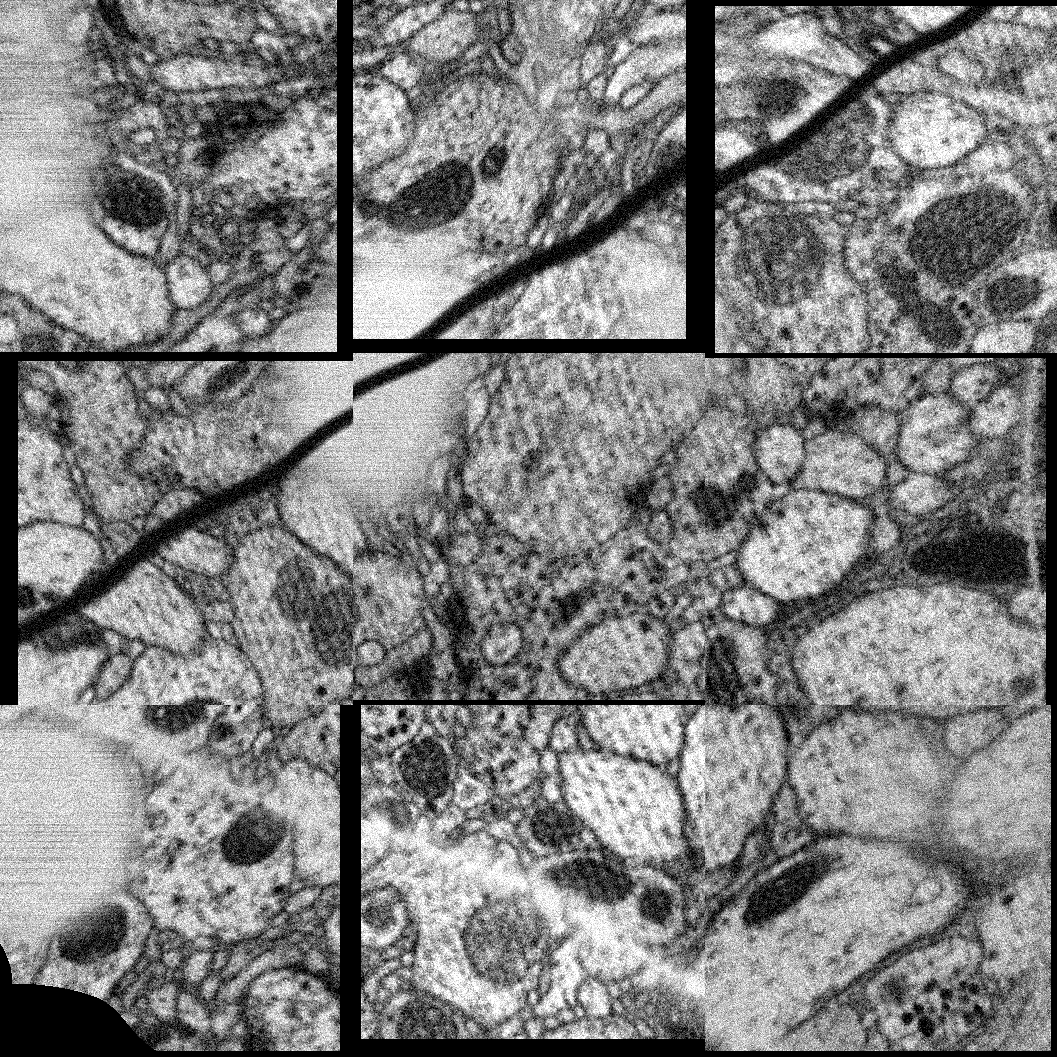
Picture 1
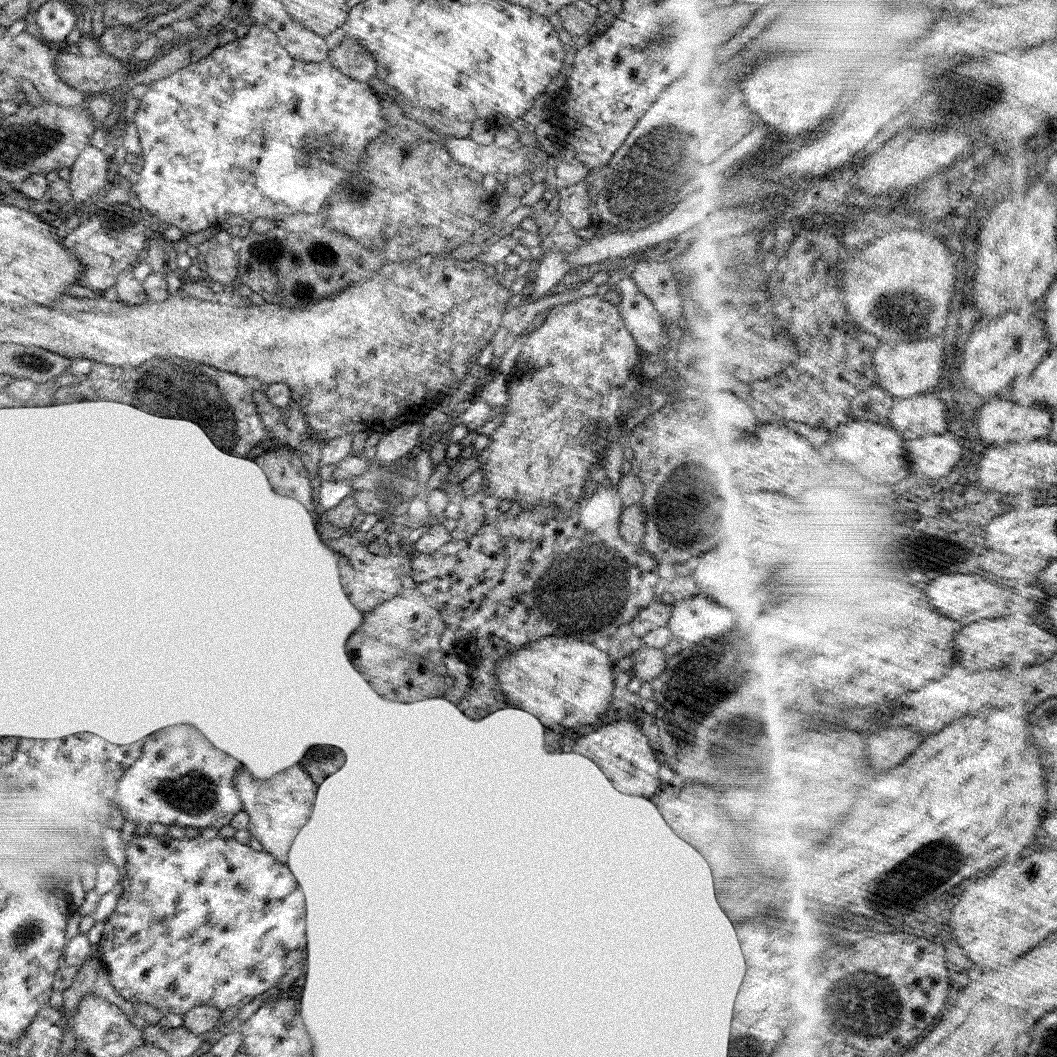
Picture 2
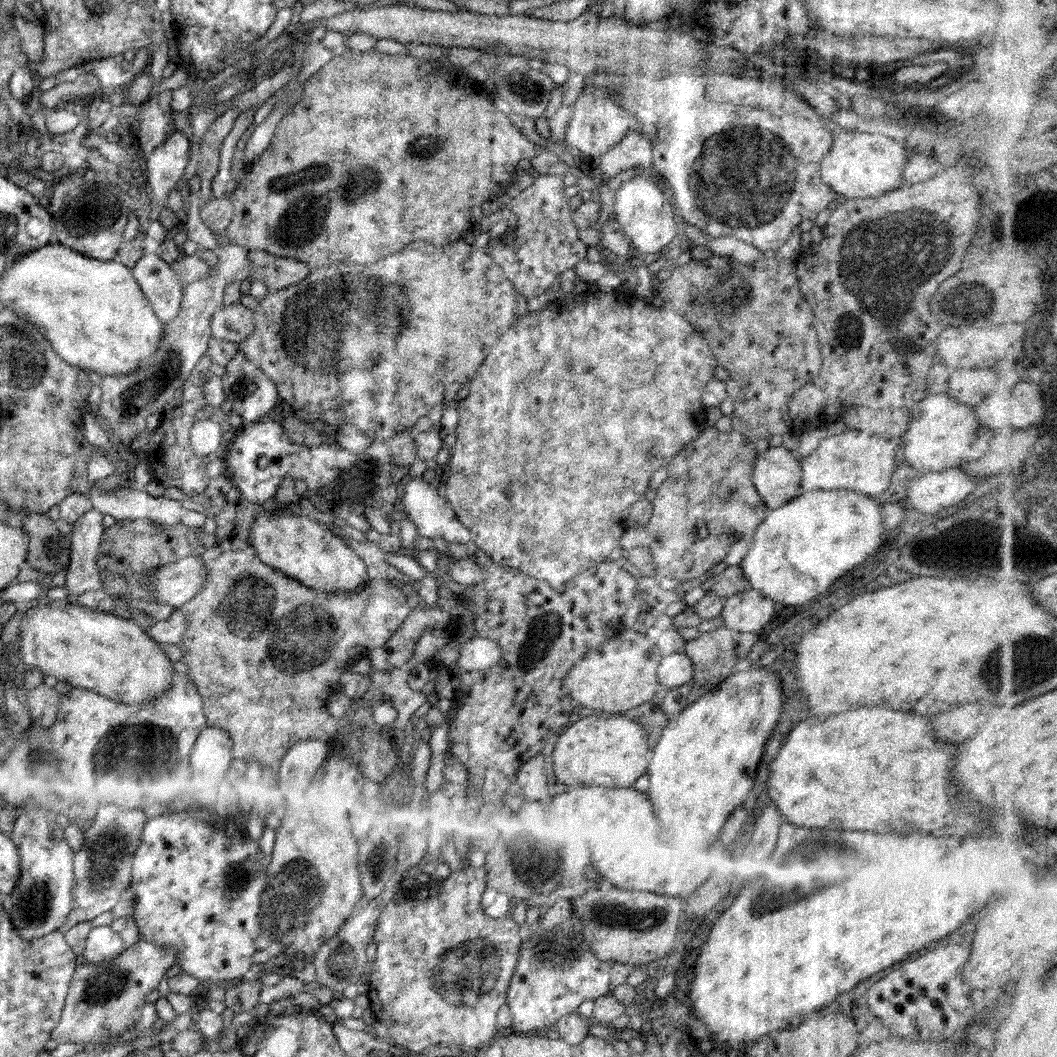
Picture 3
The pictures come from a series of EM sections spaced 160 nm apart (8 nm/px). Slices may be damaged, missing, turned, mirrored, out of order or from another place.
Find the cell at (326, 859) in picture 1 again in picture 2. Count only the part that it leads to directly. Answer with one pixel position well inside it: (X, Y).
(284, 805)

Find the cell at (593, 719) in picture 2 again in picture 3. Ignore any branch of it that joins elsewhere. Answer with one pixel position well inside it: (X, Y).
(622, 674)

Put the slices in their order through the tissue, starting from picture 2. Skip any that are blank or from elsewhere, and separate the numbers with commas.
2, 1, 3

